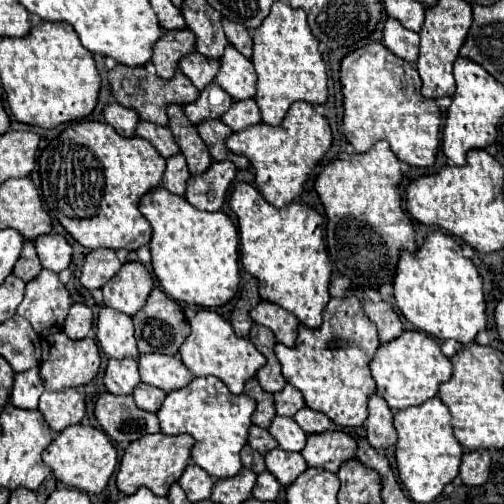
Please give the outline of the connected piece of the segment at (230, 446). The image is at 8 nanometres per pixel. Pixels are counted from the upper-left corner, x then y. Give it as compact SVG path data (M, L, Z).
M204 376L194 378L186 388L170 392L158 410L158 418L164 434L190 434L196 440L192 448L194 464L204 468L212 478L232 478L242 470L240 450L246 444L254 410L256 402L252 398L244 394L234 396L218 378Z

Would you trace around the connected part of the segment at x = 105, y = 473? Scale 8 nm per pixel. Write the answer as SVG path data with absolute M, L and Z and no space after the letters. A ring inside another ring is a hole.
M76 424L76 426L64 428L62 432L56 434L54 442L44 452L44 462L52 468L54 476L62 484L66 484L70 488L78 488L82 492L98 494L108 486L108 480L118 464L118 454L104 430L94 428L94 426Z

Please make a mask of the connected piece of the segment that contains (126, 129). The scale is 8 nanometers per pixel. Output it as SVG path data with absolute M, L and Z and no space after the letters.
M112 102L106 106L104 110L104 120L124 138L132 138L136 136L136 124L140 120L140 116L132 110L132 108L126 108L118 102Z

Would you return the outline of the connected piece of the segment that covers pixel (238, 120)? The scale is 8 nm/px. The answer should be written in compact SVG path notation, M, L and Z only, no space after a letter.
M252 98L244 100L244 102L234 102L230 106L230 110L222 116L222 122L228 124L234 132L240 132L240 130L244 130L248 126L254 126L254 124L262 122L260 108Z

